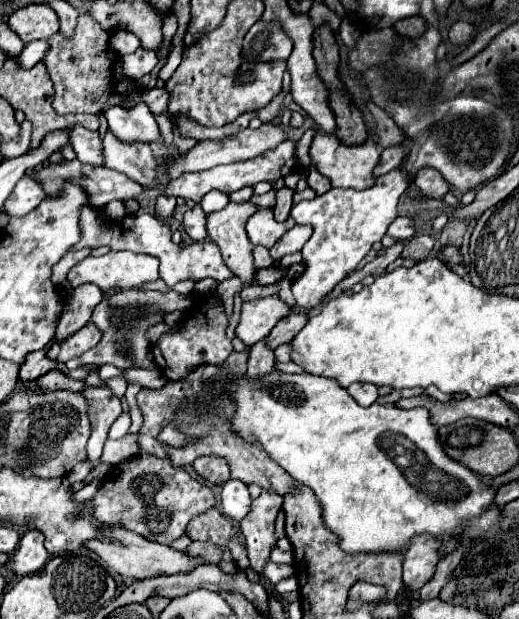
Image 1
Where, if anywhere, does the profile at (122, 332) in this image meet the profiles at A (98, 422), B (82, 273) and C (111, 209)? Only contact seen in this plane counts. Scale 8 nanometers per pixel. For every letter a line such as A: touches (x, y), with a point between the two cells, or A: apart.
A: apart
B: touches (130, 287)
C: apart

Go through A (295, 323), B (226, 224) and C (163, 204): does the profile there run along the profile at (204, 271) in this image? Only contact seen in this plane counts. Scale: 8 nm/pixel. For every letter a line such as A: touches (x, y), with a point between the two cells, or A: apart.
A: apart
B: touches (221, 255)
C: touches (162, 217)

